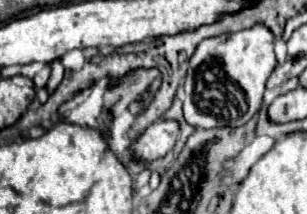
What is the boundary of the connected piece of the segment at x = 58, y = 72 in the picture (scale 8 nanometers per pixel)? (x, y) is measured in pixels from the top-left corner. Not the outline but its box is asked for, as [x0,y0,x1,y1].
[48,58,64,92]

